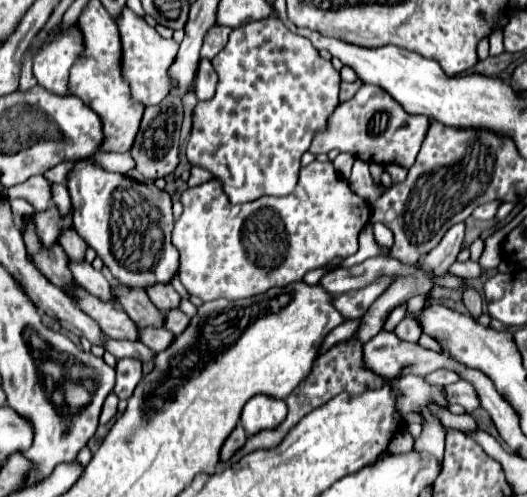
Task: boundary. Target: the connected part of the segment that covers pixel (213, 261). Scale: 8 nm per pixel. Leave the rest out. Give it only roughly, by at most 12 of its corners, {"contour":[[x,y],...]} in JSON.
{"contour":[[330,161],[232,205],[182,191],[178,277],[238,301],[358,251],[370,205]]}

